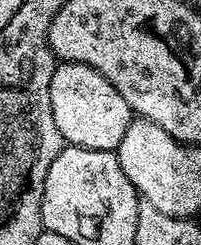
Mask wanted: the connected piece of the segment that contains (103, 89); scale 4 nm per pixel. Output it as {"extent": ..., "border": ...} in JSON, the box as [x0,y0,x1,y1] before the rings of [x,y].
{"extent":[50,63,132,150],"border":[[[59,63],[52,74],[50,101],[56,130],[60,130],[67,145],[76,148],[117,150],[132,119],[128,102],[124,102],[120,90],[116,90],[104,74],[92,70],[87,64]]]}

